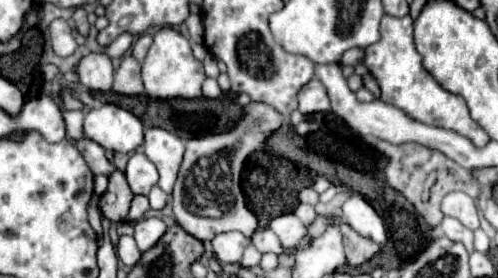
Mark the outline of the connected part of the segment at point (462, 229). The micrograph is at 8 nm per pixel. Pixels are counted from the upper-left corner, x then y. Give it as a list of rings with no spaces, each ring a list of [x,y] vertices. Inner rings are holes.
[[[445,217],[445,219],[441,221],[441,231],[443,231],[449,239],[461,241],[461,243],[467,247],[469,253],[473,251],[473,231],[467,229],[463,223],[459,223],[457,219],[453,219],[453,217]]]

